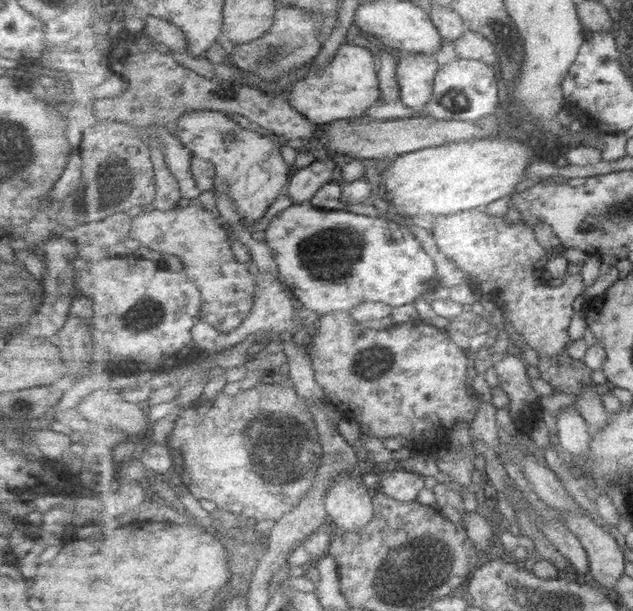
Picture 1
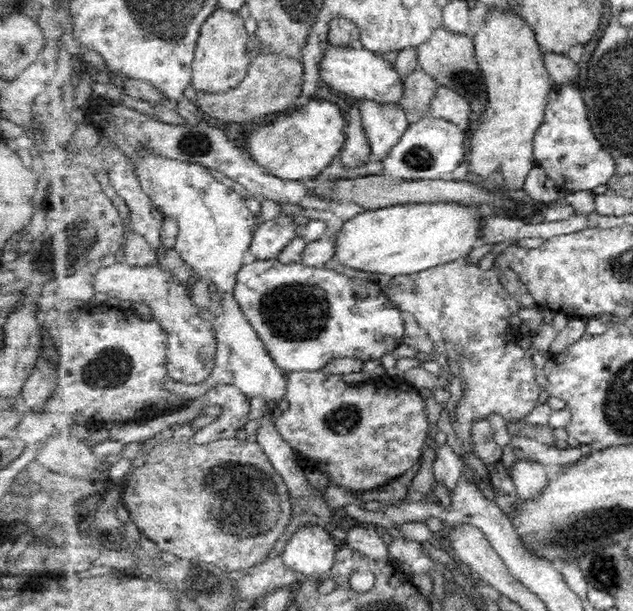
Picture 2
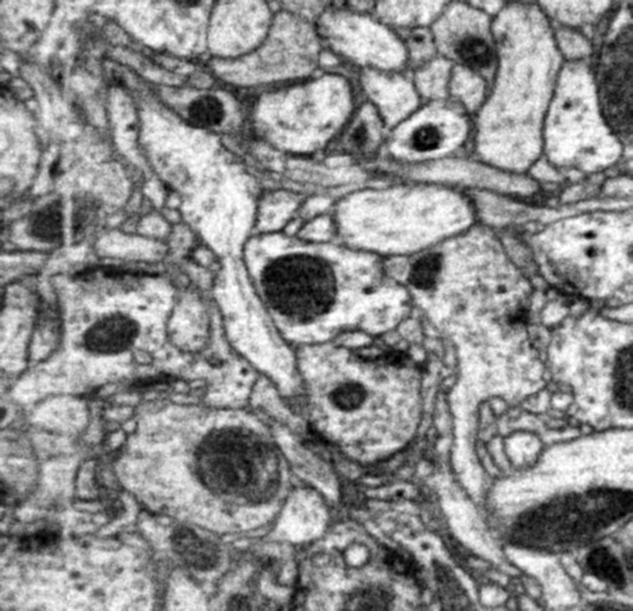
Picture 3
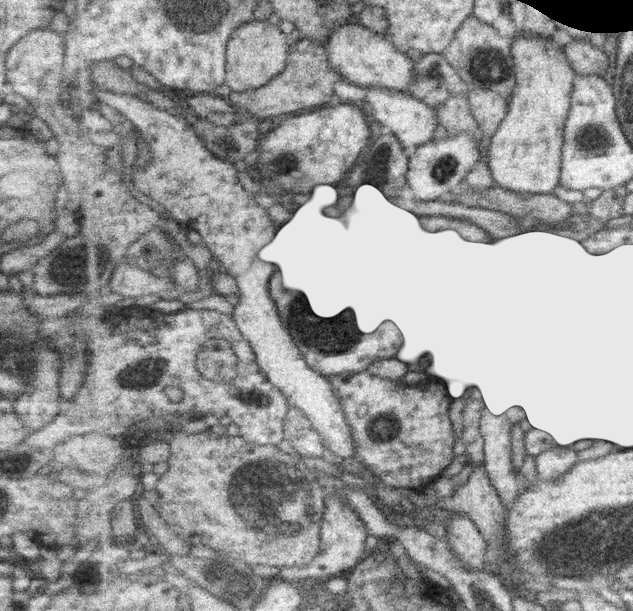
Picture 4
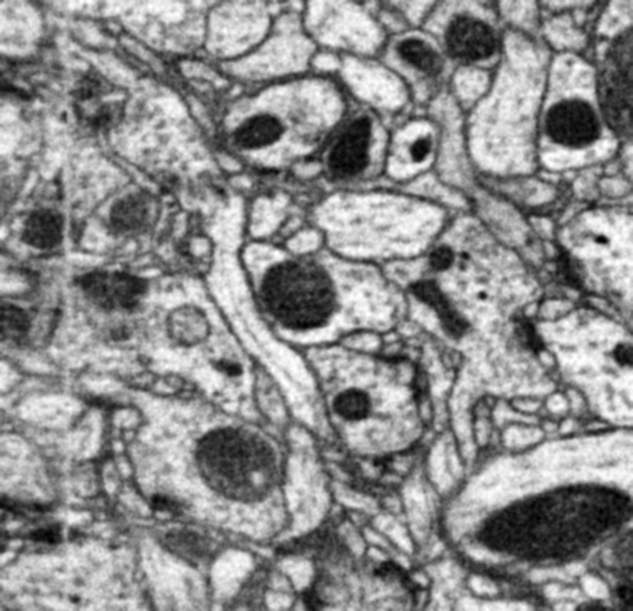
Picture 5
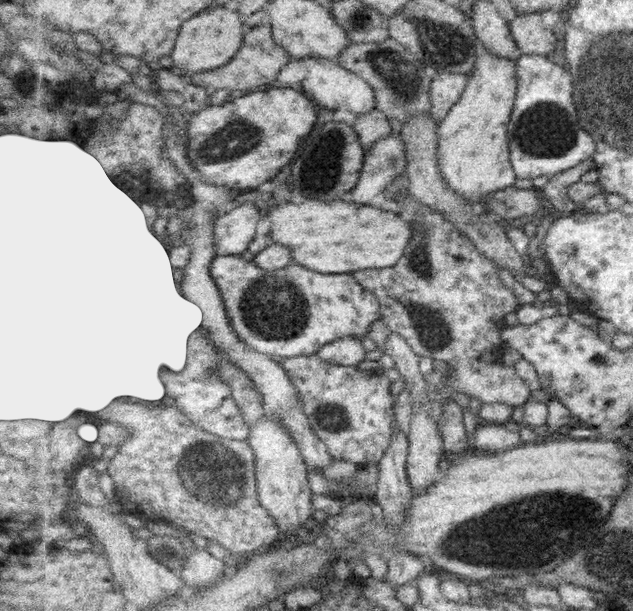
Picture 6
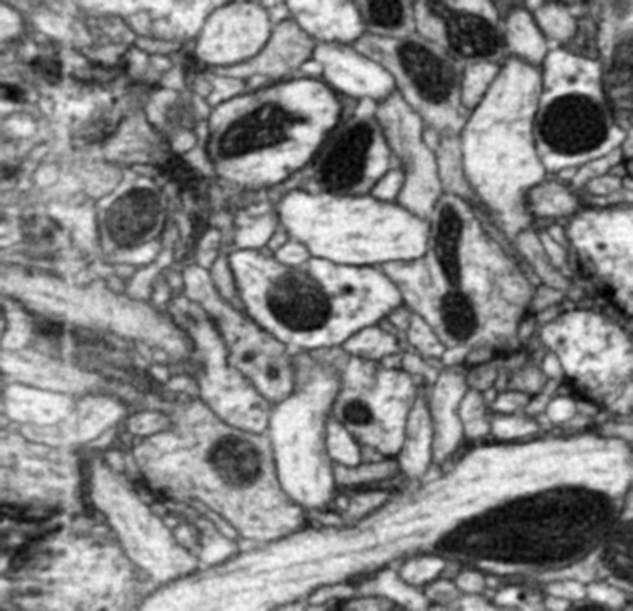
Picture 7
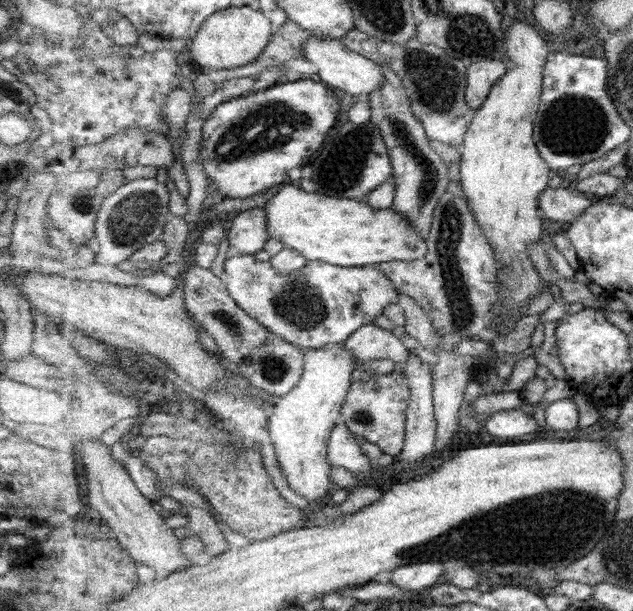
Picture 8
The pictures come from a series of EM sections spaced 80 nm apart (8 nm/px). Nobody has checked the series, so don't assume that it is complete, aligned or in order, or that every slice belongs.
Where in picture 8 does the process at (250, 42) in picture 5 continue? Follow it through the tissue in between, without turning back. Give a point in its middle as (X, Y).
(234, 38)

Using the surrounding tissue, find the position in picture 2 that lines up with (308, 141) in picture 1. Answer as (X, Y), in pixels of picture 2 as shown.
(276, 195)

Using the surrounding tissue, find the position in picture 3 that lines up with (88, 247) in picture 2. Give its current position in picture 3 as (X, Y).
(96, 210)

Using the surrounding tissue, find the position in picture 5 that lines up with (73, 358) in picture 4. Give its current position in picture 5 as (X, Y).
(44, 317)

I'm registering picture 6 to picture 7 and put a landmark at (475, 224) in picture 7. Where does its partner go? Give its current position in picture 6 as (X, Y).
(449, 232)

